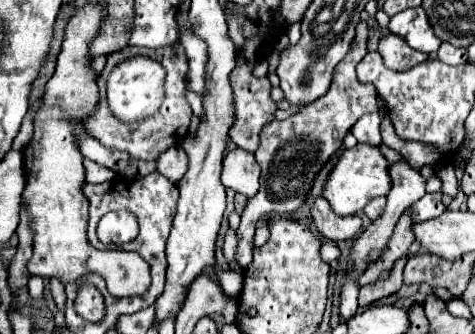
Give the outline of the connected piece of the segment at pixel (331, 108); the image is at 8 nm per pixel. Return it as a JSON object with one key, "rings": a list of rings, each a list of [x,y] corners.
{"rings":[[[361,21],[357,25],[357,45],[335,67],[335,77],[333,77],[331,89],[323,97],[319,97],[317,101],[313,101],[299,113],[289,115],[285,121],[271,121],[271,125],[267,125],[267,129],[263,129],[261,145],[255,151],[255,159],[263,171],[261,173],[261,189],[255,197],[251,197],[247,201],[247,207],[241,213],[241,225],[237,229],[237,239],[239,239],[237,263],[241,267],[247,267],[251,263],[251,255],[253,255],[253,239],[251,237],[255,233],[257,221],[269,213],[287,215],[287,213],[295,211],[297,207],[301,207],[319,169],[343,145],[345,133],[355,125],[355,121],[359,117],[379,111],[377,89],[373,85],[359,83],[359,79],[355,75],[357,63],[367,55],[367,45],[365,45],[367,33],[369,33],[367,23]]]}

